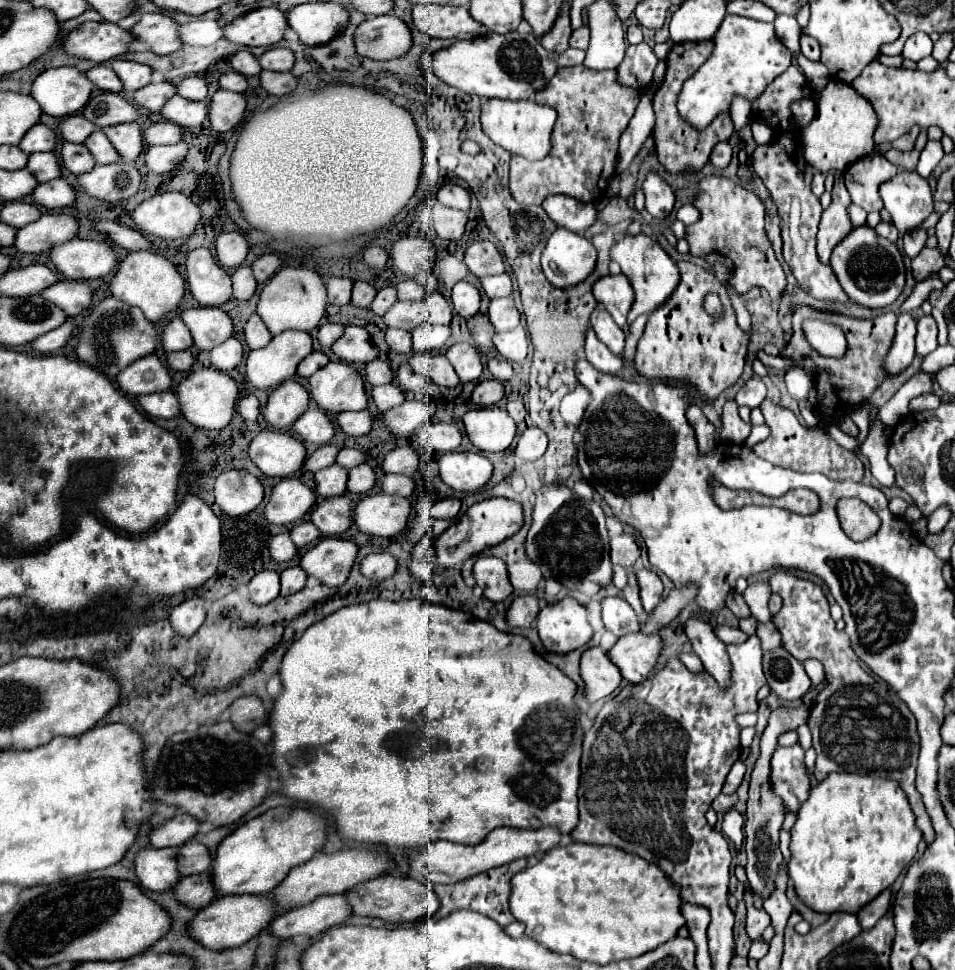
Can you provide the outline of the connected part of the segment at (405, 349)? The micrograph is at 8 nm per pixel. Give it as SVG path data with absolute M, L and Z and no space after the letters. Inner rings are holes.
M388 328L386 330L386 344L400 354L410 354L412 352L412 336L406 330L398 328Z

